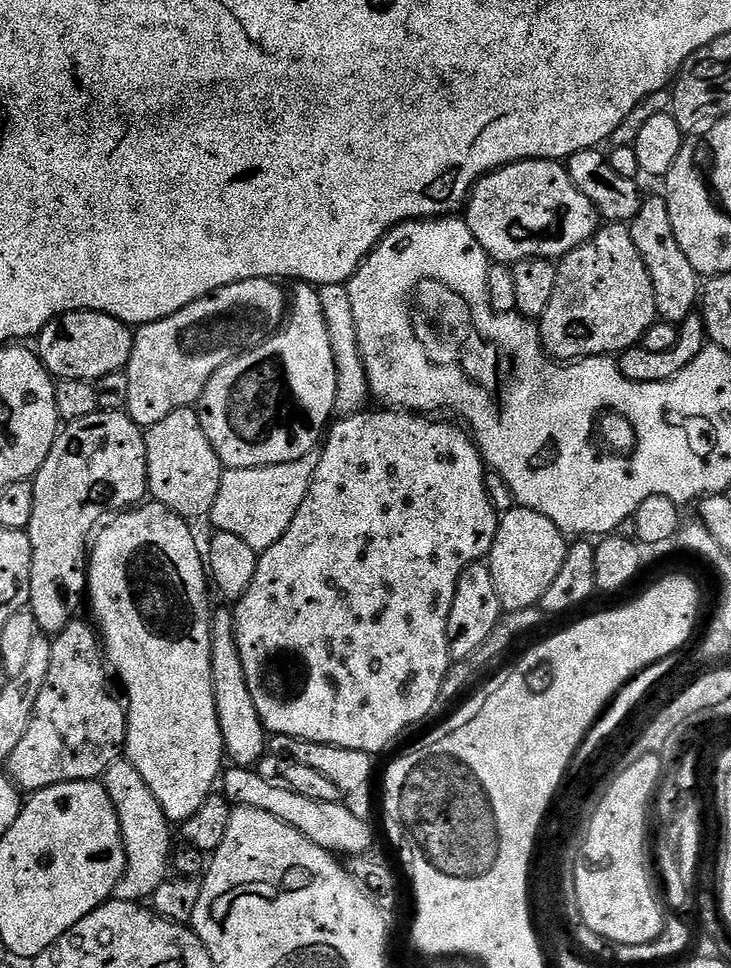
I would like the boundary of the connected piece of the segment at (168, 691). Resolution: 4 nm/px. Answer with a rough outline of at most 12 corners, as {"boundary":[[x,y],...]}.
{"boundary":[[145,502],[99,529],[87,607],[126,759],[169,822],[226,764],[210,577]]}

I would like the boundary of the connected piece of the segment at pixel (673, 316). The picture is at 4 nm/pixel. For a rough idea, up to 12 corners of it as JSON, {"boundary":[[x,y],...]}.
{"boundary":[[663,195],[630,221],[654,286],[657,317],[681,325],[697,311],[702,277],[690,266]]}

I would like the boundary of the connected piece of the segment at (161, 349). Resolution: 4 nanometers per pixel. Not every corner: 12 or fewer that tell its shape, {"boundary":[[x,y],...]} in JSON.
{"boundary":[[275,279],[139,325],[126,415],[147,430],[280,331]]}

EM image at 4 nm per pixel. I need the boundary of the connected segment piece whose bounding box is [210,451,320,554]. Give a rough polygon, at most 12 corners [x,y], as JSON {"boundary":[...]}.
{"boundary":[[319,451],[227,469],[211,527],[257,554],[290,530]]}

